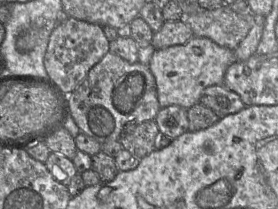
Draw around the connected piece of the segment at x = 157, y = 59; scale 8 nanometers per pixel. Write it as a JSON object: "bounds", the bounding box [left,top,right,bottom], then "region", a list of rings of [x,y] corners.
{"bounds":[148,37,234,109],"region":[[[193,37],[183,45],[156,49],[148,67],[156,81],[160,107],[178,105],[189,109],[198,104],[205,88],[223,84],[225,73],[234,62],[234,50],[219,46],[205,37]]]}

